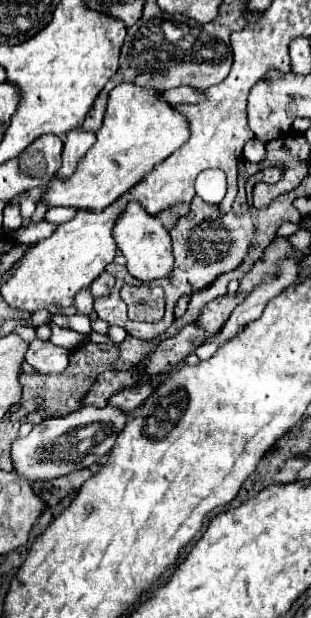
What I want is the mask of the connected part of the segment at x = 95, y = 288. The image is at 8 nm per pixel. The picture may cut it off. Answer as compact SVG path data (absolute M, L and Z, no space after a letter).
M103 272L103 274L89 286L89 290L91 290L91 296L93 296L93 298L99 298L99 296L107 296L107 292L111 292L113 286L115 286L115 278L113 278L111 274Z

